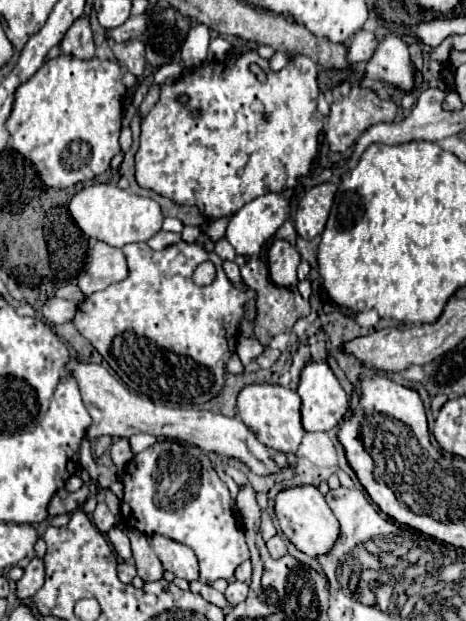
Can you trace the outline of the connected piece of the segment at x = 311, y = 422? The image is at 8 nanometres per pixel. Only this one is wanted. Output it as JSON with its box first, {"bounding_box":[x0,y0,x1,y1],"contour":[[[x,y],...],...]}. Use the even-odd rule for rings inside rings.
{"bounding_box":[298,362,348,432],"contour":[[[310,362],[302,370],[298,394],[302,398],[302,426],[308,432],[328,432],[336,428],[348,410],[348,396],[330,366],[324,362]]]}

